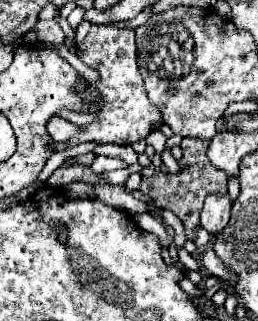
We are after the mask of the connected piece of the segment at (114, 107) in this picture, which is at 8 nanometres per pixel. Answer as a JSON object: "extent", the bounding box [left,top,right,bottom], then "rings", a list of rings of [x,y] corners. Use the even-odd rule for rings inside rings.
{"extent":[67,20,161,146],"rings":[[[83,20],[77,28],[77,54],[79,58],[95,68],[101,74],[101,82],[89,82],[91,88],[87,92],[87,100],[93,100],[96,96],[101,96],[105,106],[99,112],[99,120],[97,124],[89,124],[87,128],[83,128],[83,134],[79,134],[77,138],[67,140],[67,144],[75,146],[81,142],[113,142],[113,144],[121,144],[121,146],[129,146],[135,144],[143,138],[149,136],[151,128],[155,124],[161,122],[159,116],[159,108],[155,108],[155,104],[151,104],[147,100],[145,88],[143,88],[143,78],[139,74],[139,66],[137,66],[137,48],[135,48],[135,30],[131,28],[119,28],[117,22],[109,22],[109,24],[93,24],[89,20]]]}

